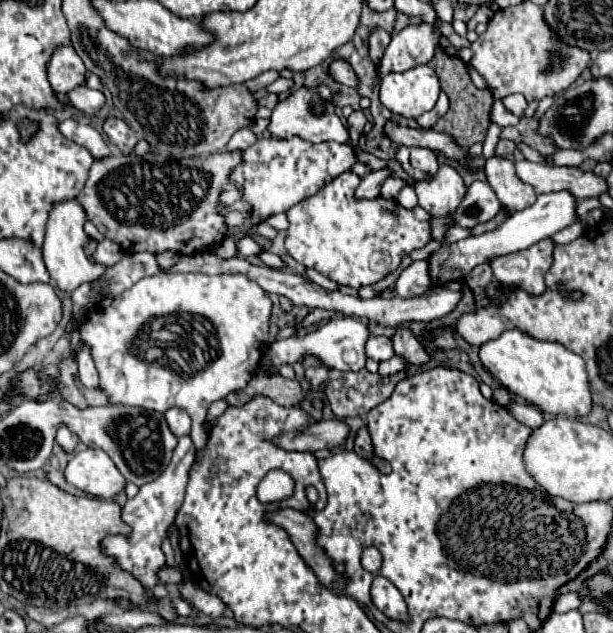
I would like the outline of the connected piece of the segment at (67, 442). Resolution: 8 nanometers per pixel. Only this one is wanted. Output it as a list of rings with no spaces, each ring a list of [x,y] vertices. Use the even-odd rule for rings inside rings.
[[[60,426],[58,428],[58,434],[56,434],[56,442],[66,450],[66,452],[72,452],[78,444],[78,436],[68,428],[68,426]]]

